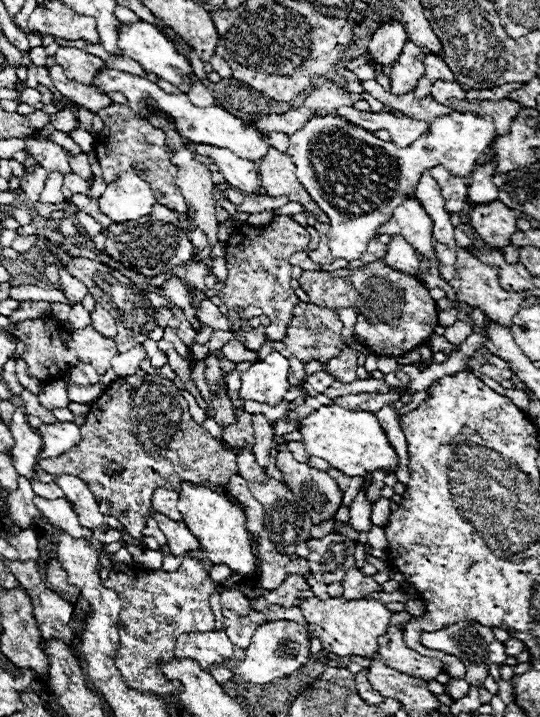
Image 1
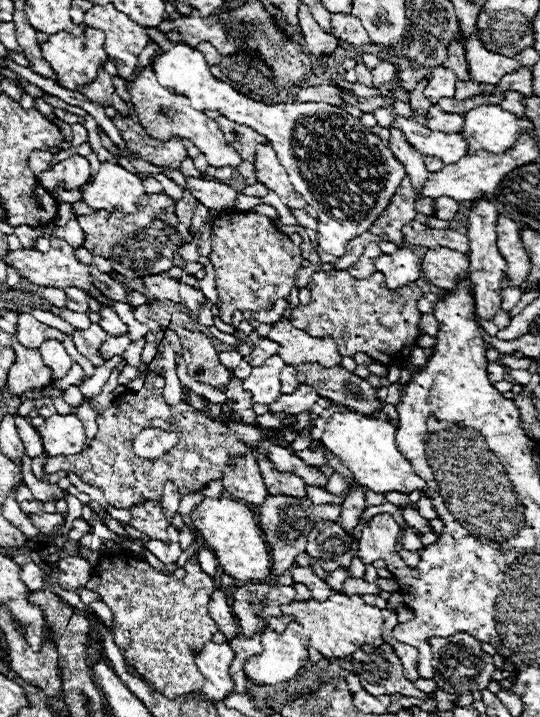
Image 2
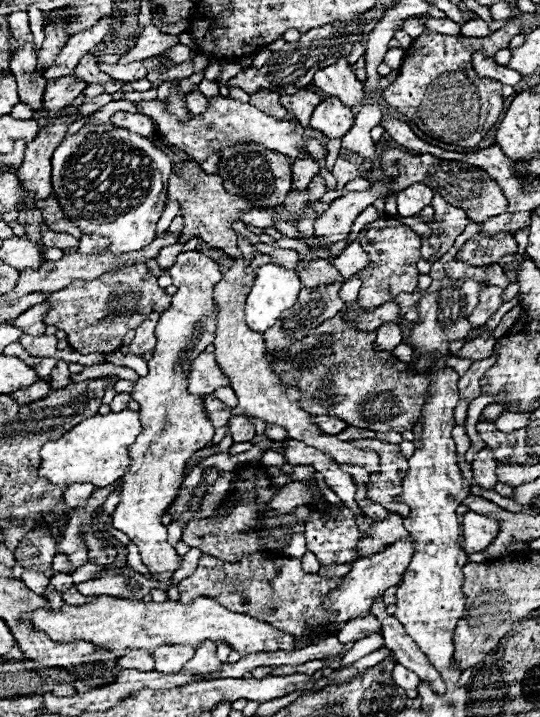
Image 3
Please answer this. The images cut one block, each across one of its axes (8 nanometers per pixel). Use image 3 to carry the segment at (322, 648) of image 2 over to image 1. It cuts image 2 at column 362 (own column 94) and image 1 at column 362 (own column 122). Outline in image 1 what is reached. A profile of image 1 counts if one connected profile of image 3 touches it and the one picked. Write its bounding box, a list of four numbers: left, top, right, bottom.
[298,598,392,656]

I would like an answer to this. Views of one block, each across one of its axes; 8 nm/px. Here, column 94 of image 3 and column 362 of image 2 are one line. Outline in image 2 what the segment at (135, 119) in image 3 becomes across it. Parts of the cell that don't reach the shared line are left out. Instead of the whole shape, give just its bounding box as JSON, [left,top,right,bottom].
[152,44,406,258]

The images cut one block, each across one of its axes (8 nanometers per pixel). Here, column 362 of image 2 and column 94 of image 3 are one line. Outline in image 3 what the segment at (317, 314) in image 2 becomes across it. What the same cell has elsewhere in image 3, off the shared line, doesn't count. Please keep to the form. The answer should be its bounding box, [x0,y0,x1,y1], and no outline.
[42,264,172,354]

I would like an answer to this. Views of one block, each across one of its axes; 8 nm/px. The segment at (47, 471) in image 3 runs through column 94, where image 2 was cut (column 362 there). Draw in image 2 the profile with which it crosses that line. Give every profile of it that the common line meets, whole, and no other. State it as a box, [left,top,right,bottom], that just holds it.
[320,412,426,492]

